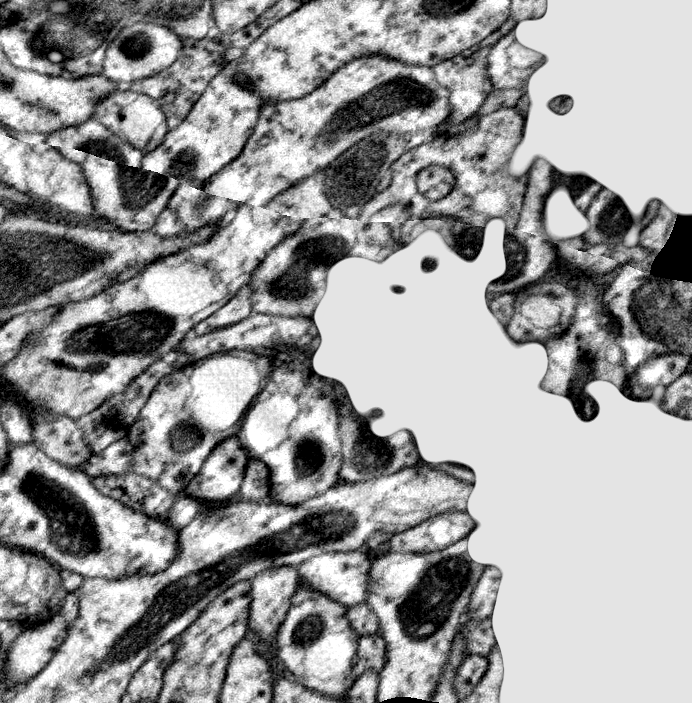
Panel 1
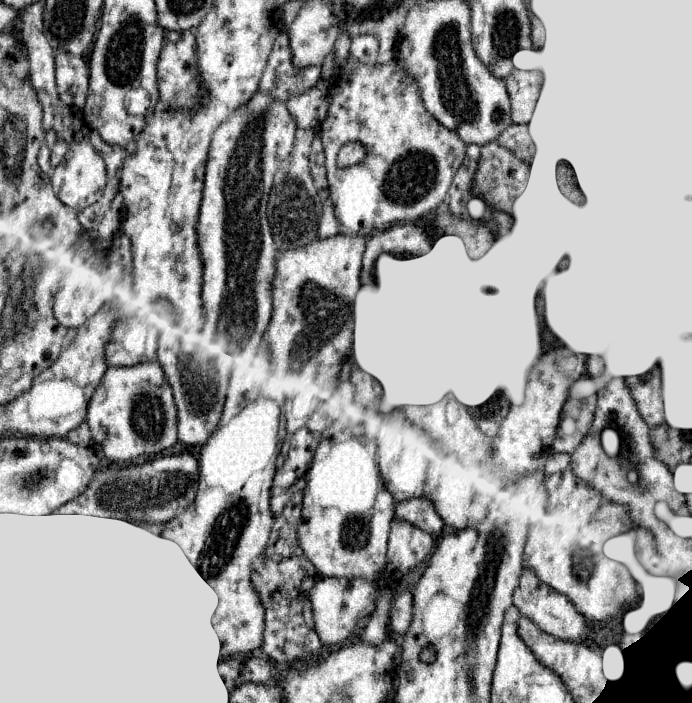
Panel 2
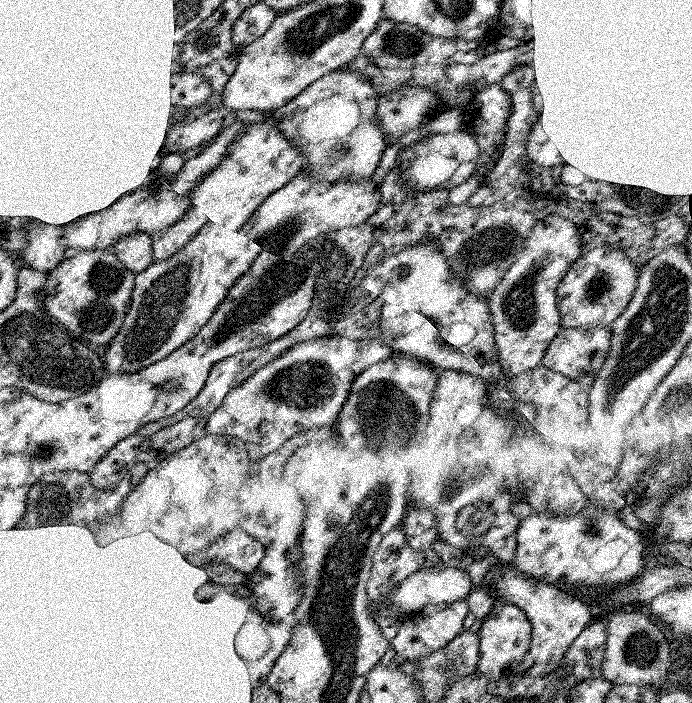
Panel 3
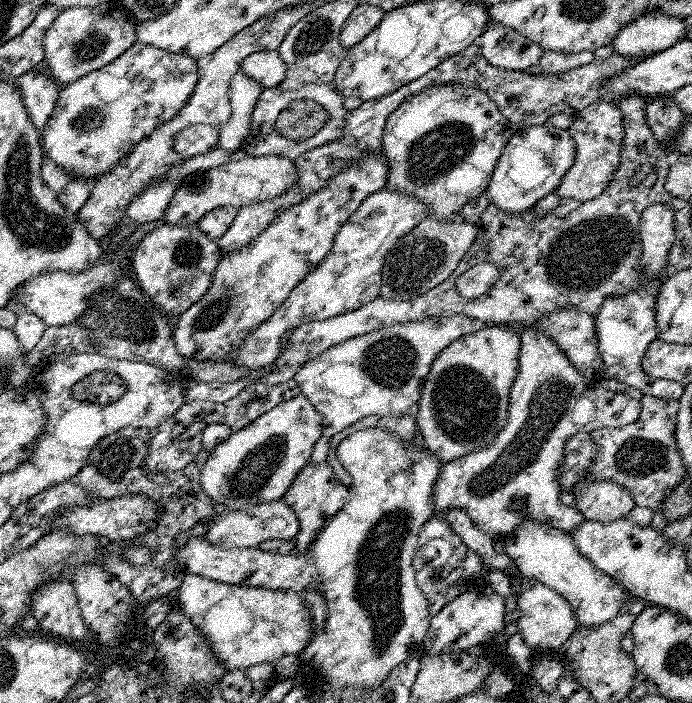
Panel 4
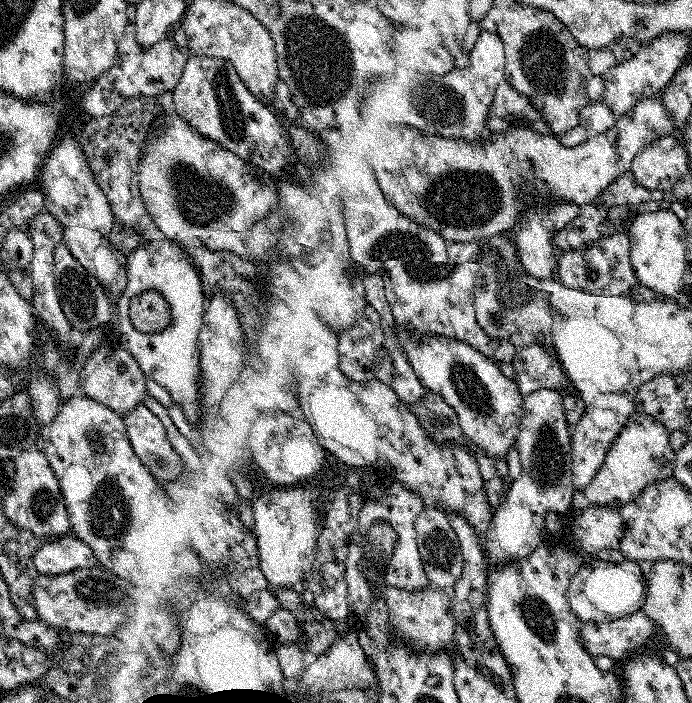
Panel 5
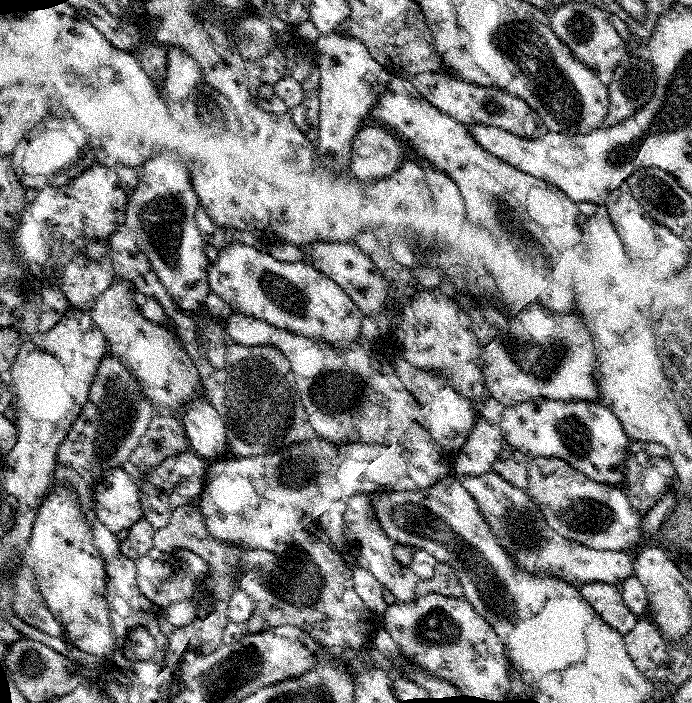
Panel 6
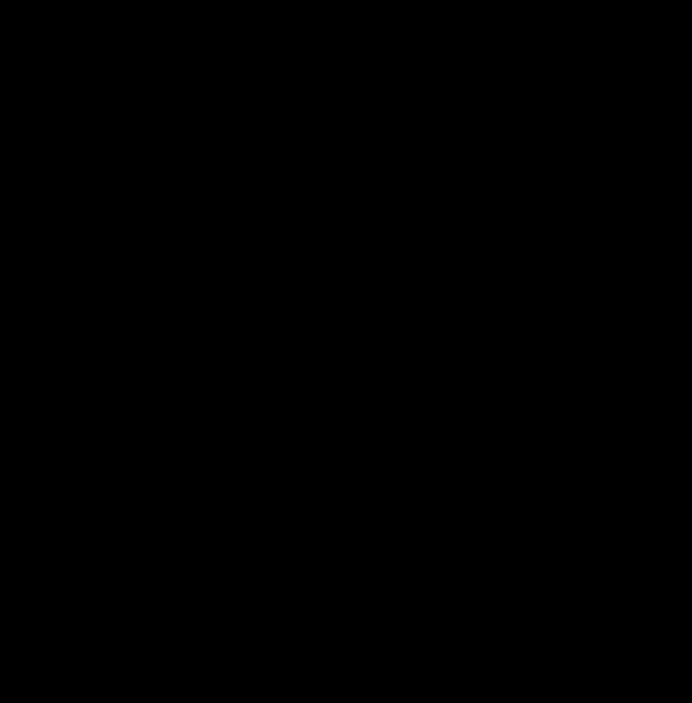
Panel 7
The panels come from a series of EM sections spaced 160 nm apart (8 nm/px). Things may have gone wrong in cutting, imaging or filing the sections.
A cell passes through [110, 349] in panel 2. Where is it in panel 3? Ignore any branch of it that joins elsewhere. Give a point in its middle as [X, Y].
[135, 251]

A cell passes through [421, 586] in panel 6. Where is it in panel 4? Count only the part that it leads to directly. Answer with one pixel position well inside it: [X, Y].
[549, 263]

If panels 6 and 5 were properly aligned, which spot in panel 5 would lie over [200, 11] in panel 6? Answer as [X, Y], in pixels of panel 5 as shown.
[407, 643]

